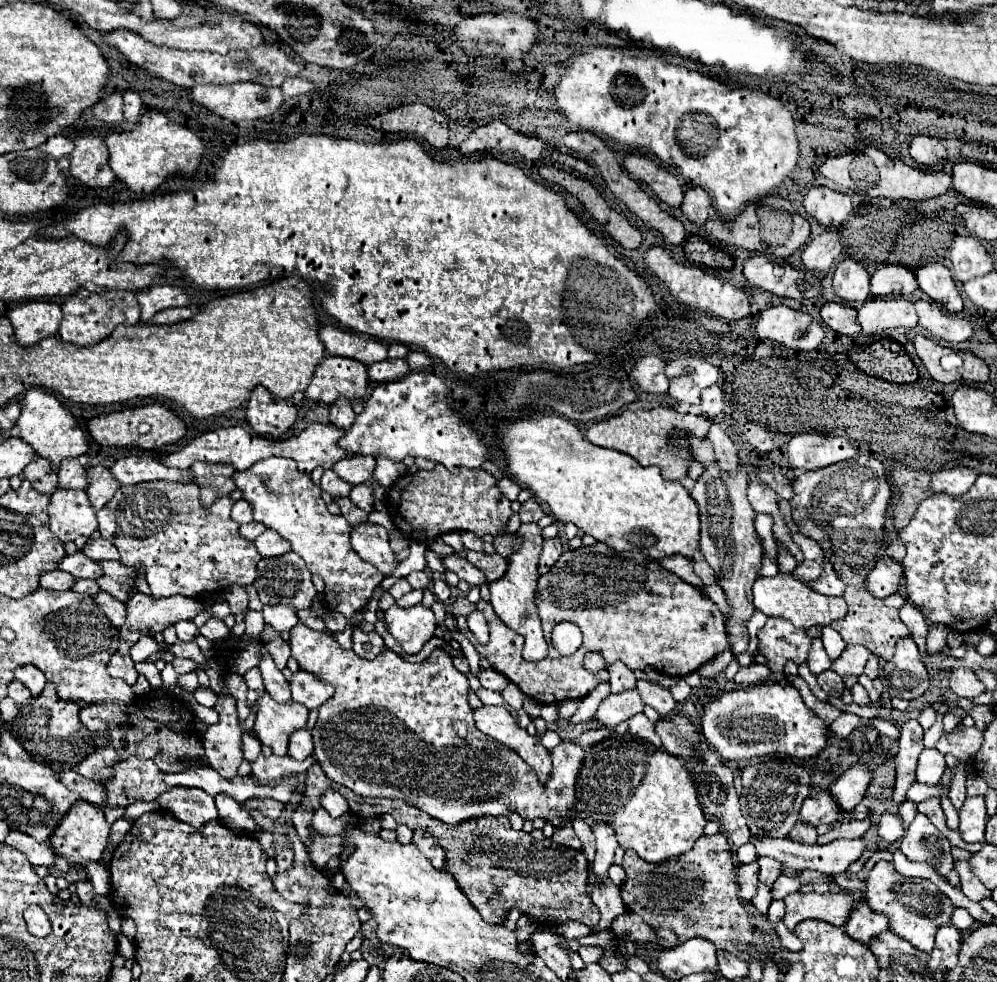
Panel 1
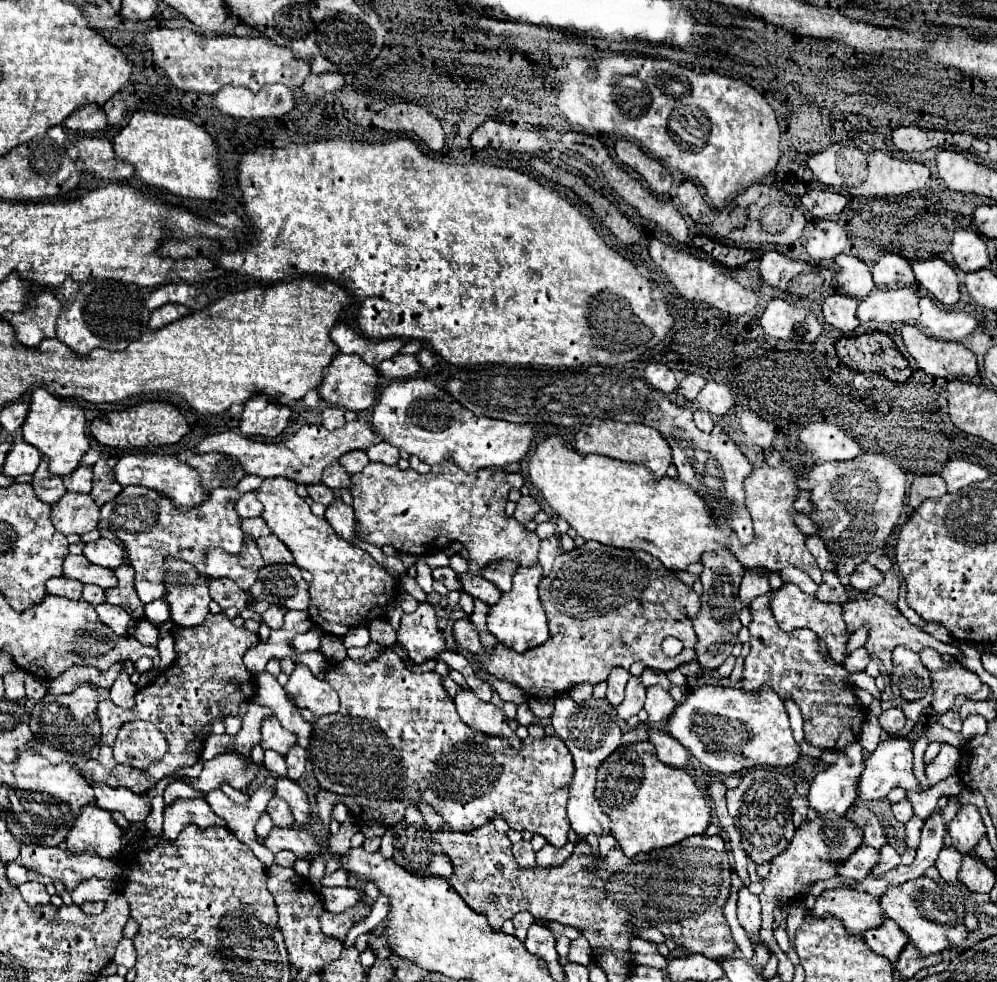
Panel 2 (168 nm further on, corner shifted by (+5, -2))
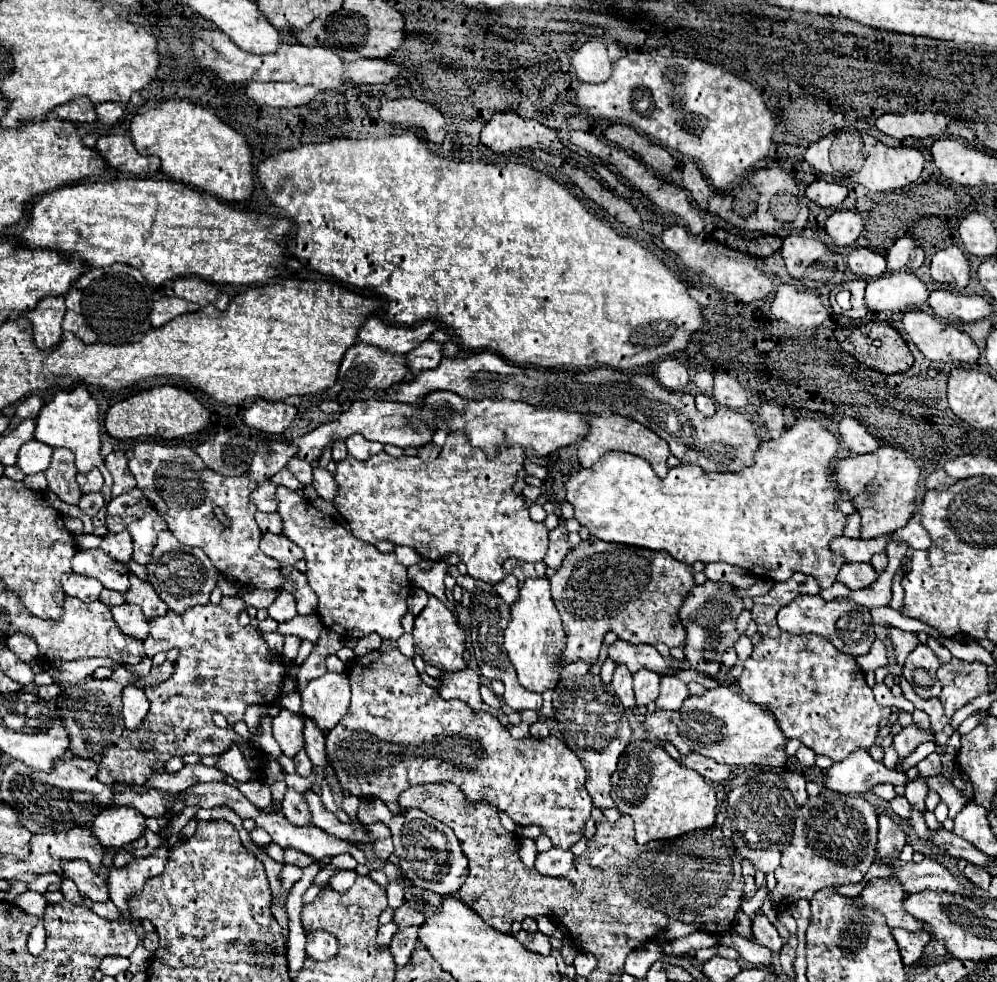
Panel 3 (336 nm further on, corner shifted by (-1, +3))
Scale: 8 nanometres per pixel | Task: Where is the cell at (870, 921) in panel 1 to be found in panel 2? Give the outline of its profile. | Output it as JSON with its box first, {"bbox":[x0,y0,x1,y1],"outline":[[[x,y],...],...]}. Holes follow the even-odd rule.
{"bbox":[863,918,909,962],"outline":[[[885,918],[883,924],[877,928],[865,930],[863,940],[873,952],[889,958],[891,962],[895,962],[895,958],[899,956],[903,946],[909,942],[907,936],[903,934],[903,930],[895,922],[891,922],[891,918]]]}

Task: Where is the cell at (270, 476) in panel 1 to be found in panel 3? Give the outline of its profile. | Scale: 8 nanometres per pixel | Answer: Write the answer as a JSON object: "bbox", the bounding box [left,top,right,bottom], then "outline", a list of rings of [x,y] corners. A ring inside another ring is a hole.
{"bbox":[277,487,409,641],"outline":[[[277,487],[277,501],[279,509],[277,513],[283,519],[283,533],[285,537],[293,539],[295,545],[299,545],[305,551],[307,561],[307,579],[309,585],[315,589],[319,597],[317,613],[327,629],[333,629],[341,637],[365,637],[371,633],[377,633],[381,639],[393,639],[397,641],[403,635],[401,617],[407,613],[407,595],[409,595],[409,579],[407,569],[395,561],[393,553],[381,553],[375,549],[375,545],[359,541],[353,537],[345,527],[335,525],[335,521],[327,515],[323,515],[319,509],[309,505],[305,497],[301,497],[295,491],[289,491],[287,487]]]}

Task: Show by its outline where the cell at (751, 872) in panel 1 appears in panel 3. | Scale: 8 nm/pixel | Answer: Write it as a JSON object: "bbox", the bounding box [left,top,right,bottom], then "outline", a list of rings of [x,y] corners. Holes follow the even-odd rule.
{"bbox":[753,913,783,953],"outline":[[[757,913],[753,919],[753,937],[759,945],[771,949],[773,953],[779,953],[783,947],[783,939],[777,933],[777,929],[769,923],[769,919],[763,913]]]}

